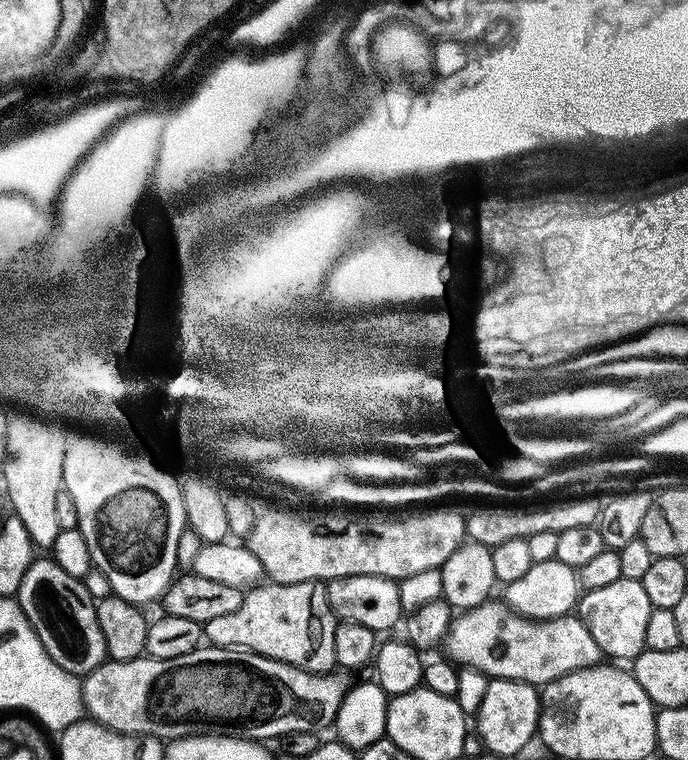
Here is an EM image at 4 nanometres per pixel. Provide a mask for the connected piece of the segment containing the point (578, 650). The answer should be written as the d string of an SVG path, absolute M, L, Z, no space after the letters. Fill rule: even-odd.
M485 602L455 617L450 628L452 648L471 667L497 680L520 680L523 684L543 686L559 676L601 663L598 642L575 615L553 620L529 620L519 617L503 603Z

